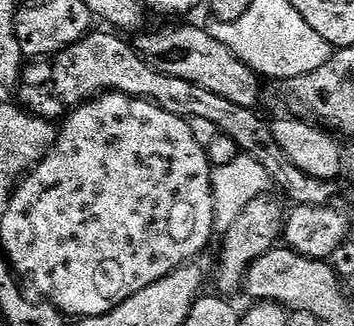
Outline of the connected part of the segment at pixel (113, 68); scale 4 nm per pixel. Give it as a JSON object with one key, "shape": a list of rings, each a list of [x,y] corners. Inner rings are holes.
{"shape":[[[91,29],[76,44],[52,58],[39,58],[23,65],[16,91],[17,105],[37,118],[62,120],[77,106],[83,106],[102,94],[127,94],[133,98],[143,98],[164,108],[164,112],[172,112],[172,116],[187,120],[196,116],[216,124],[218,133],[236,140],[239,151],[245,157],[256,160],[256,164],[268,172],[276,190],[278,186],[277,193],[287,203],[290,201],[294,206],[329,206],[335,201],[334,197],[338,194],[335,183],[300,172],[300,168],[284,156],[284,148],[276,144],[273,125],[269,121],[266,123],[257,114],[257,109],[232,104],[232,100],[224,100],[224,96],[216,96],[216,92],[208,92],[208,88],[200,88],[200,84],[188,84],[188,80],[180,80],[180,76],[168,76],[152,68],[152,64],[138,54],[135,46],[122,39],[125,37],[121,33],[101,29]]]}

